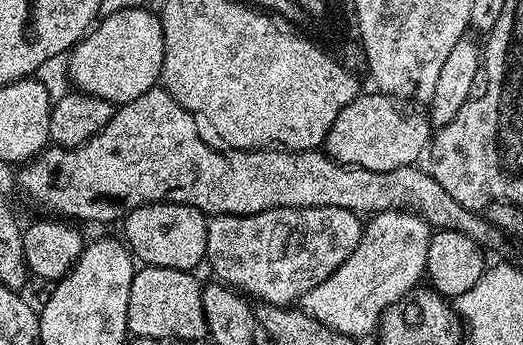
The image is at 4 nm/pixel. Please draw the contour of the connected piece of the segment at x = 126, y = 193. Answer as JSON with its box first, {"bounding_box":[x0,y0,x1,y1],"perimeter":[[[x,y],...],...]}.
{"bounding_box":[17,86,504,250],"perimeter":[[[155,86],[144,94],[140,94],[140,98],[136,98],[132,102],[115,107],[114,117],[108,122],[108,126],[104,126],[95,134],[88,142],[84,142],[75,148],[60,148],[57,146],[47,147],[45,150],[38,153],[33,160],[27,160],[17,169],[18,184],[22,187],[22,192],[34,204],[39,204],[42,208],[47,208],[47,213],[61,214],[63,217],[69,218],[71,221],[79,222],[78,220],[91,220],[94,224],[106,224],[109,220],[121,221],[127,212],[138,208],[142,204],[183,204],[184,206],[192,206],[196,210],[205,212],[207,217],[211,216],[247,216],[248,214],[260,214],[264,210],[272,210],[273,208],[327,208],[328,206],[336,206],[343,208],[349,212],[357,212],[359,214],[373,214],[383,212],[384,210],[413,210],[417,215],[421,216],[423,221],[431,229],[441,230],[443,232],[459,232],[460,234],[468,234],[468,238],[472,238],[478,243],[478,247],[483,250],[489,248],[498,248],[504,241],[503,232],[486,220],[482,212],[473,212],[464,206],[460,206],[460,202],[456,202],[456,198],[452,198],[452,194],[448,194],[448,190],[444,190],[444,186],[440,186],[440,182],[436,182],[436,178],[432,178],[429,171],[422,166],[400,166],[400,170],[364,170],[356,166],[348,166],[347,164],[338,164],[331,157],[327,156],[325,151],[315,150],[313,152],[292,152],[289,150],[279,150],[277,147],[267,148],[265,150],[247,150],[245,148],[227,147],[226,152],[217,152],[208,141],[202,137],[200,129],[200,121],[197,116],[194,116],[188,110],[184,110],[184,106],[180,106],[180,102],[176,102],[176,98],[172,98],[172,94],[168,94],[166,89],[161,86]]]}

